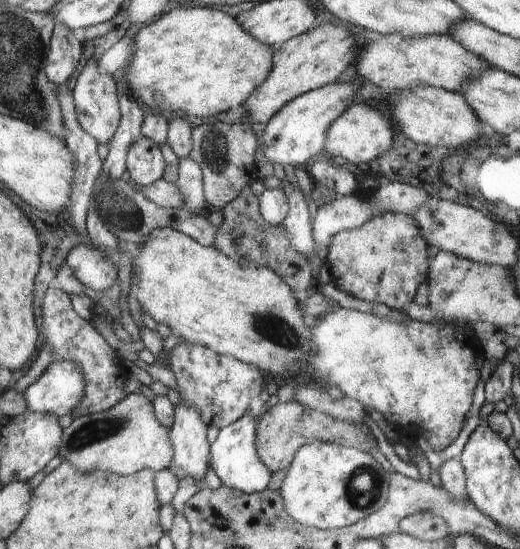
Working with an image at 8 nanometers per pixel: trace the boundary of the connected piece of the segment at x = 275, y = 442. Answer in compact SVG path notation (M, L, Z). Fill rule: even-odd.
M297 400L278 402L269 411L264 412L259 420L258 454L272 473L284 467L287 469L299 449L316 441L349 446L371 454L378 453L376 438L361 424L334 418L331 414L320 412L318 409L309 409Z

